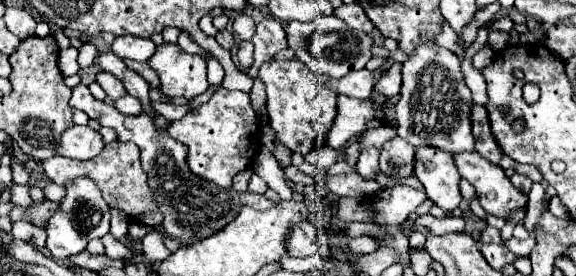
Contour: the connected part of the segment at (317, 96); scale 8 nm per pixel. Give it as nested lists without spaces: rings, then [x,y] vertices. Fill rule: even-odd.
[[[293,58],[289,62],[265,62],[259,68],[259,80],[263,80],[267,90],[269,126],[277,132],[277,138],[291,152],[309,154],[313,148],[317,148],[333,126],[337,114],[337,94],[323,86],[325,78],[313,74],[307,66],[303,66],[303,62]]]

